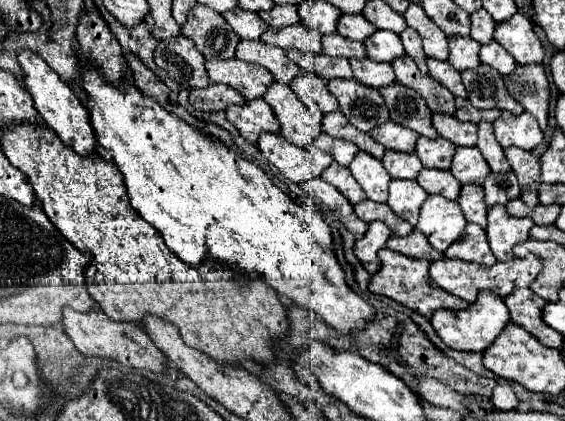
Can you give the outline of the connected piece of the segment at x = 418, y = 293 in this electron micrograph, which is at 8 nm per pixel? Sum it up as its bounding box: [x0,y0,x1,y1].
[368,248,470,318]

